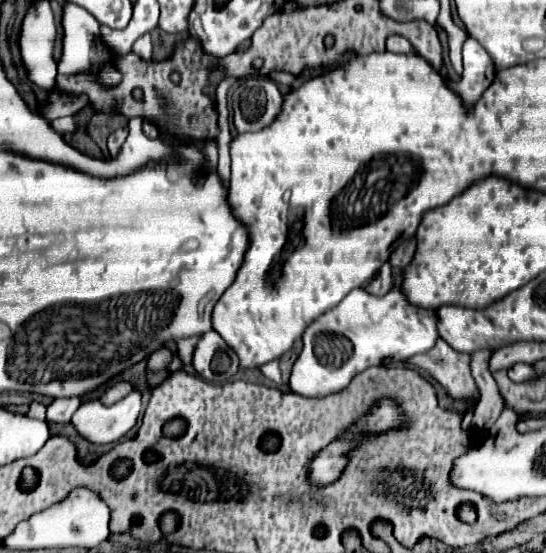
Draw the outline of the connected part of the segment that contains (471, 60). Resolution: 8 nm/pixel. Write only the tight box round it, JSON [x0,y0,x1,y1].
[453,36,491,110]

